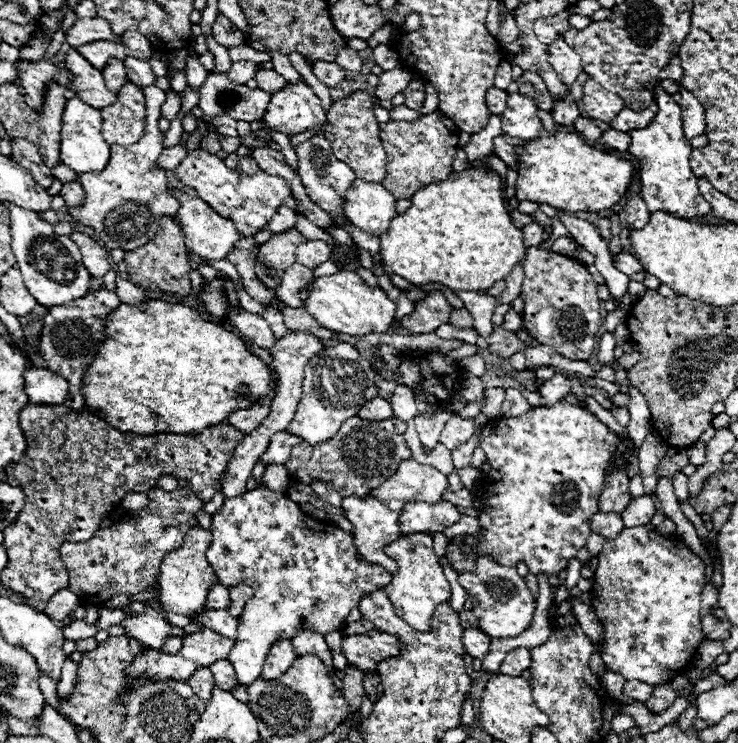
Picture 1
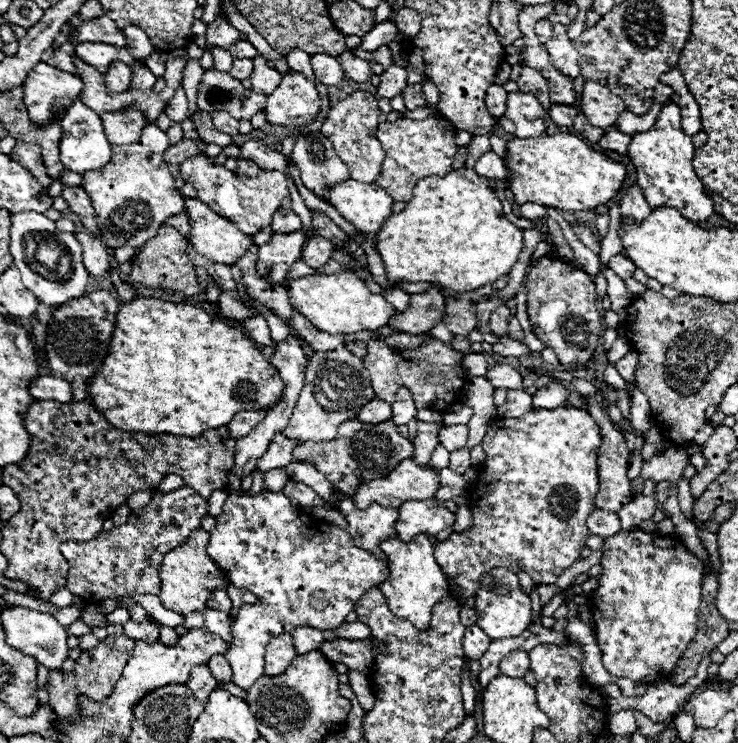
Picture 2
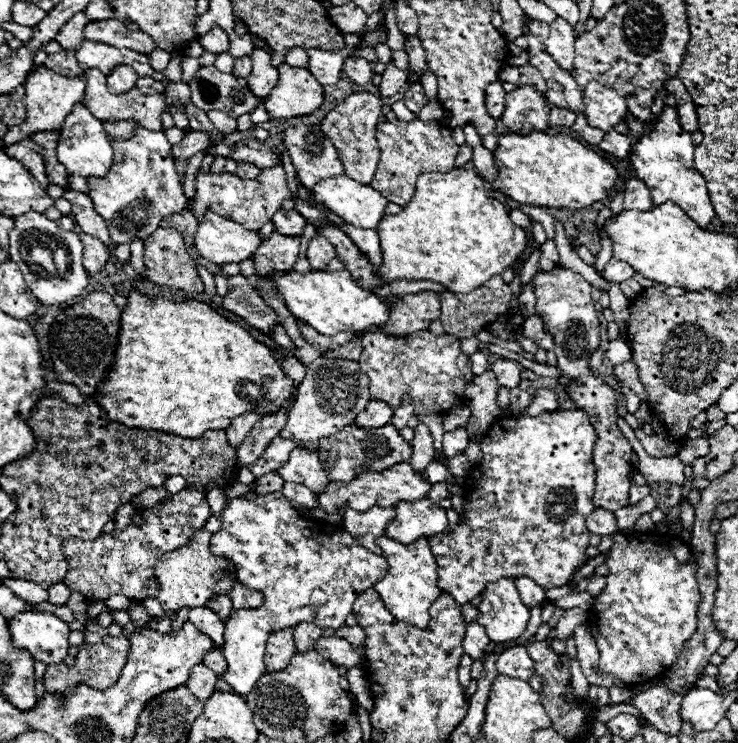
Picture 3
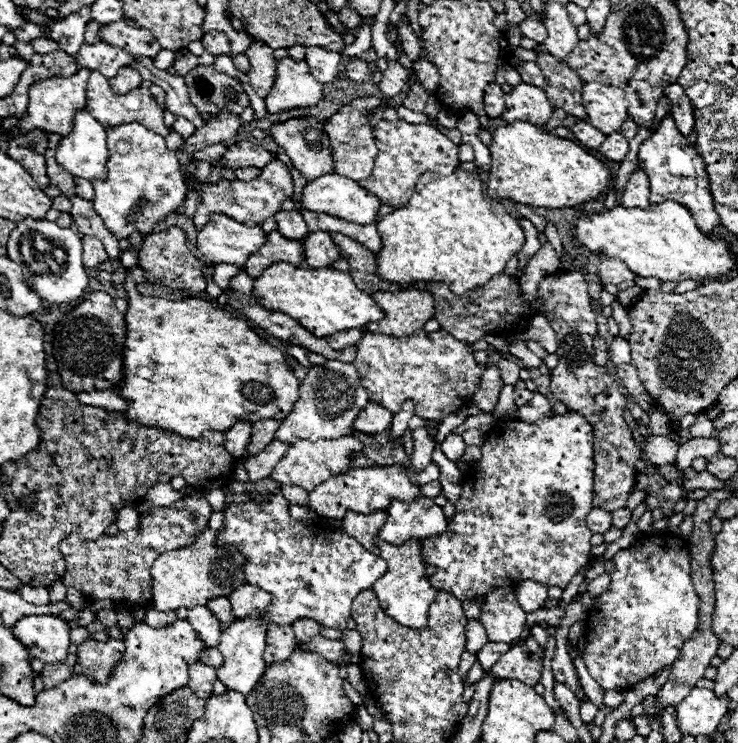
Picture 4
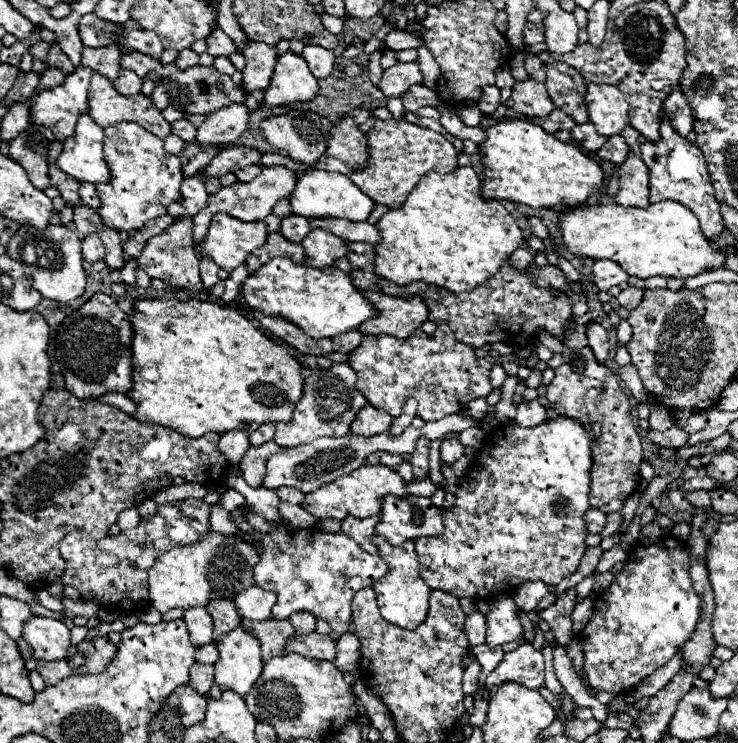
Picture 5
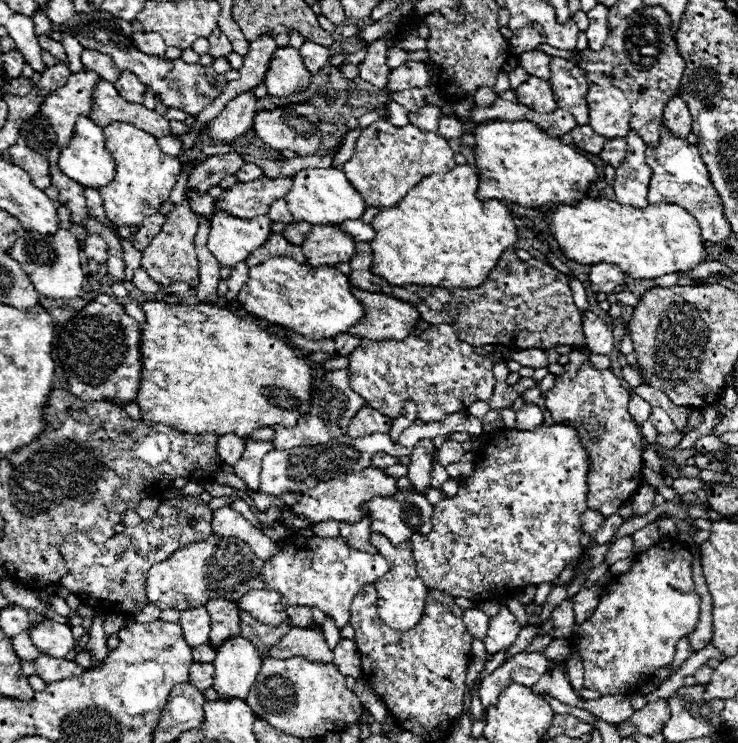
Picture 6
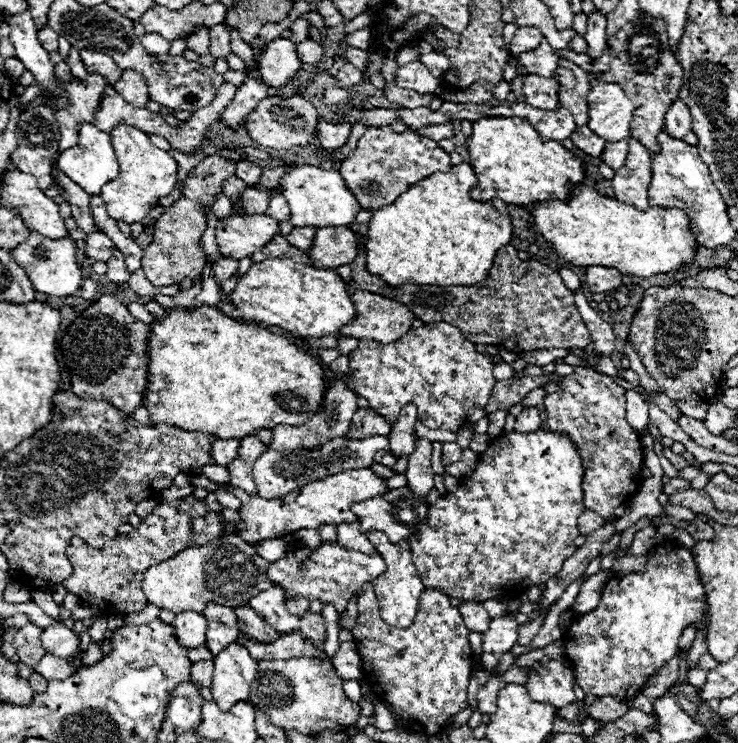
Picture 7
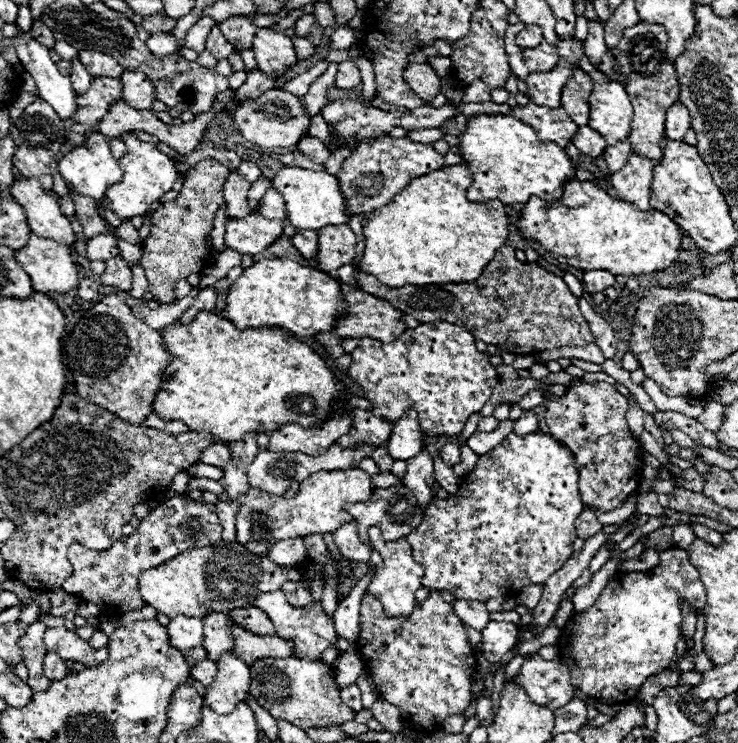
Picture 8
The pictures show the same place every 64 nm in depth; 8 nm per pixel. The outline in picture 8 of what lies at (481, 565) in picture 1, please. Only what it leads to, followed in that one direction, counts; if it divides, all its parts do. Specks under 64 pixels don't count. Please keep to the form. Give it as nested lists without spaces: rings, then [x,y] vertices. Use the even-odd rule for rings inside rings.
[[[488,622],[482,630],[482,654],[488,662],[500,662],[500,658],[518,644],[518,626],[512,622]]]

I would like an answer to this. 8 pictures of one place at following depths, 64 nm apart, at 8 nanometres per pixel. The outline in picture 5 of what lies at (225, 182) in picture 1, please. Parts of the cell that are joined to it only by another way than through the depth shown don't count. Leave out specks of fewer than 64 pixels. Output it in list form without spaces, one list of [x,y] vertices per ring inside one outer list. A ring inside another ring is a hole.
[[[274,166],[274,168],[264,168],[262,174],[256,176],[254,180],[250,180],[250,182],[236,182],[232,186],[222,188],[216,194],[210,194],[208,196],[208,206],[194,216],[194,244],[200,246],[202,240],[206,238],[212,214],[224,212],[224,214],[230,214],[230,216],[234,216],[234,218],[238,218],[242,222],[264,220],[266,216],[272,214],[272,208],[274,208],[274,204],[278,200],[290,196],[294,186],[296,186],[296,176],[288,168],[284,168],[284,166]]]

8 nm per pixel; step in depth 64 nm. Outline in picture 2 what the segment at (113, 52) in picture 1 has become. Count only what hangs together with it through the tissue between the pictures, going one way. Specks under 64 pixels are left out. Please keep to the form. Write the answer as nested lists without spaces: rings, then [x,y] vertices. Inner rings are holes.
[[[78,44],[76,56],[86,62],[88,66],[98,68],[102,74],[108,70],[108,66],[116,60],[134,66],[138,60],[126,50],[126,48],[114,48],[110,44]]]

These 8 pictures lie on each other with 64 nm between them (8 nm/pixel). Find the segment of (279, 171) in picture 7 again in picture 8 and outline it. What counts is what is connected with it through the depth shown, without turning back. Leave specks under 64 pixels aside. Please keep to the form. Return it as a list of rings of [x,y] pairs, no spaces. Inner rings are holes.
[[[260,178],[260,180],[256,180],[256,182],[252,184],[252,188],[250,188],[250,192],[248,192],[248,204],[250,204],[250,210],[252,210],[252,212],[258,212],[260,200],[262,200],[262,196],[264,196],[264,192],[266,192],[268,188],[272,188],[272,182],[270,182],[270,180],[264,180],[264,178]]]

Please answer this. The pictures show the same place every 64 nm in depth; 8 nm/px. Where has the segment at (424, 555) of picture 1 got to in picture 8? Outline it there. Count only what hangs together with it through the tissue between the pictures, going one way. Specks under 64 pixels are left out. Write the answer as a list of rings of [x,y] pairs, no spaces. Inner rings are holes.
[[[374,526],[368,528],[368,536],[370,536],[370,544],[372,548],[382,556],[382,568],[378,568],[376,576],[372,578],[370,586],[368,586],[368,592],[378,598],[384,606],[384,612],[388,616],[410,616],[414,604],[416,604],[416,598],[414,598],[414,592],[418,588],[422,588],[422,566],[414,562],[412,558],[412,548],[410,544],[402,538],[402,540],[396,540],[396,542],[386,542],[382,540],[382,532]]]

